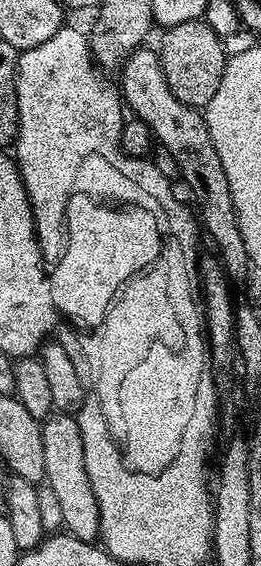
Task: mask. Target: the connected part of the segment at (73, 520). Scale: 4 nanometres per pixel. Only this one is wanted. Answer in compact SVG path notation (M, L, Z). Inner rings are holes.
M56 412L42 422L41 444L45 447L45 484L53 487L61 506L63 529L72 537L92 543L100 540L101 511L97 507L97 495L89 483L85 471L85 443L81 439L81 427L70 413Z

